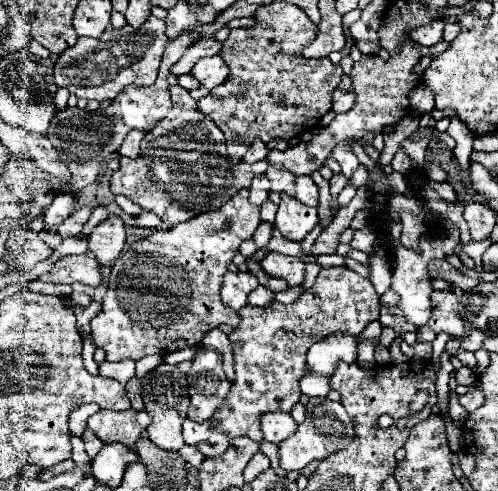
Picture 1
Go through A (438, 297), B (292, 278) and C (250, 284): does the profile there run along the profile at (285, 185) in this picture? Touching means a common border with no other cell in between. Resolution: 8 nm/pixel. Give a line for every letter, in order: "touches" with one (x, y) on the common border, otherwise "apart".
A: apart
B: apart
C: apart

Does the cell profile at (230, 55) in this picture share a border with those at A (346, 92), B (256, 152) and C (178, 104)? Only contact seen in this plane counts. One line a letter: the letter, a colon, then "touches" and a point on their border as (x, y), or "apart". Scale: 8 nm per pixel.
A: touches (334, 90)
B: touches (253, 141)
C: touches (199, 110)

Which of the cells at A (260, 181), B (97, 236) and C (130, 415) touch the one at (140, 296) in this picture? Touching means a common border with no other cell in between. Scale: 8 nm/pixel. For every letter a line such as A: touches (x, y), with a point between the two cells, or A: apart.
A: touches (249, 200)
B: touches (118, 258)
C: apart

